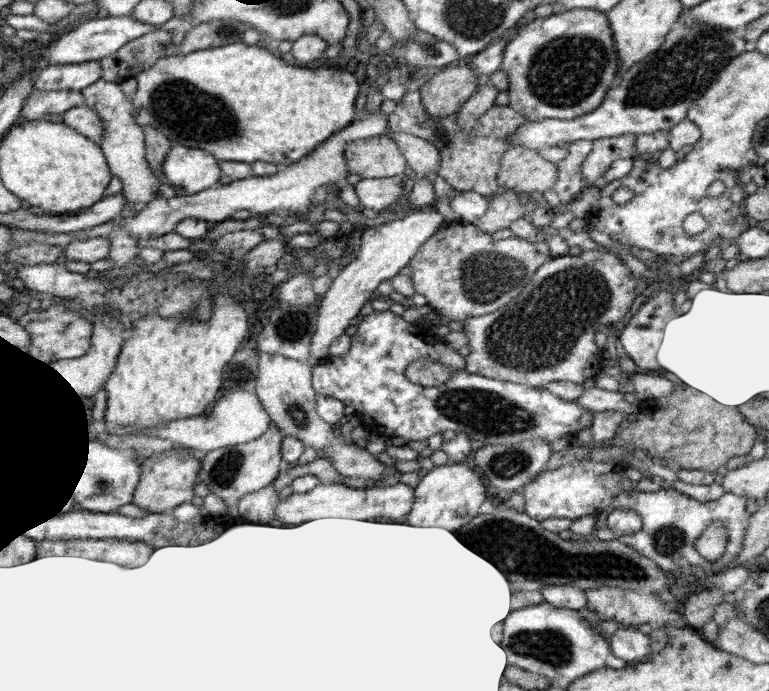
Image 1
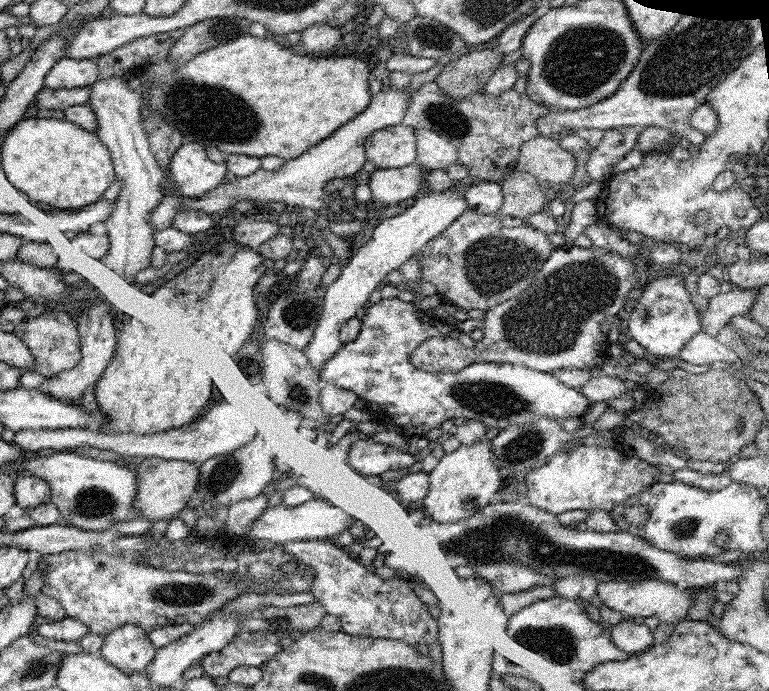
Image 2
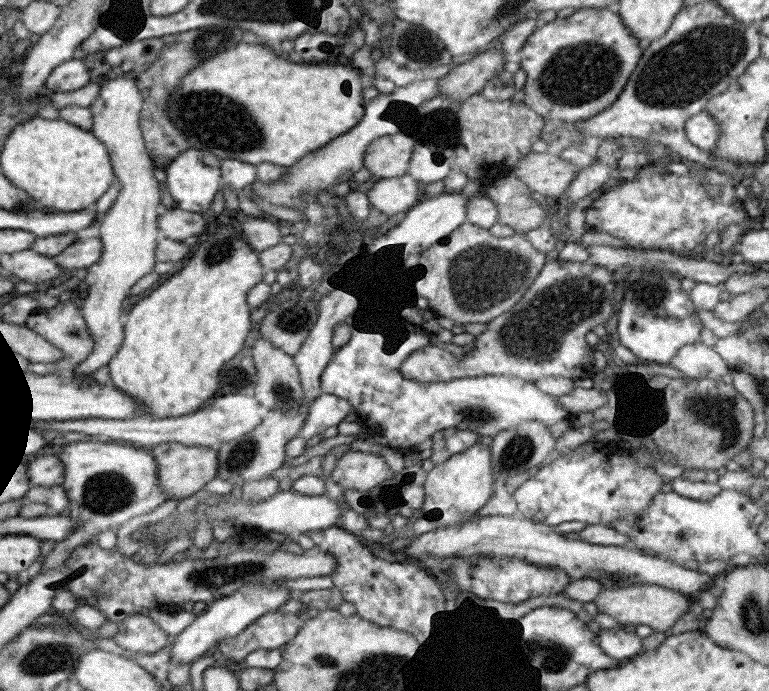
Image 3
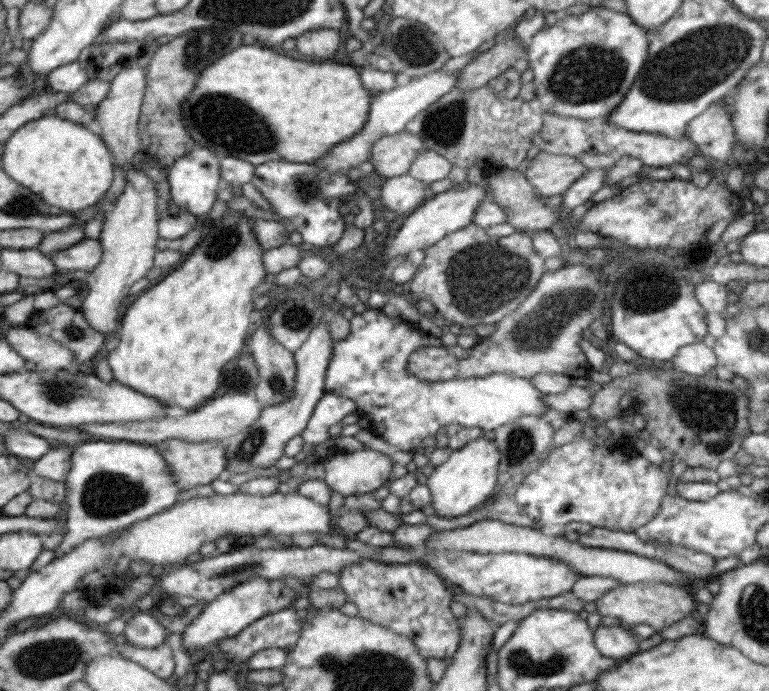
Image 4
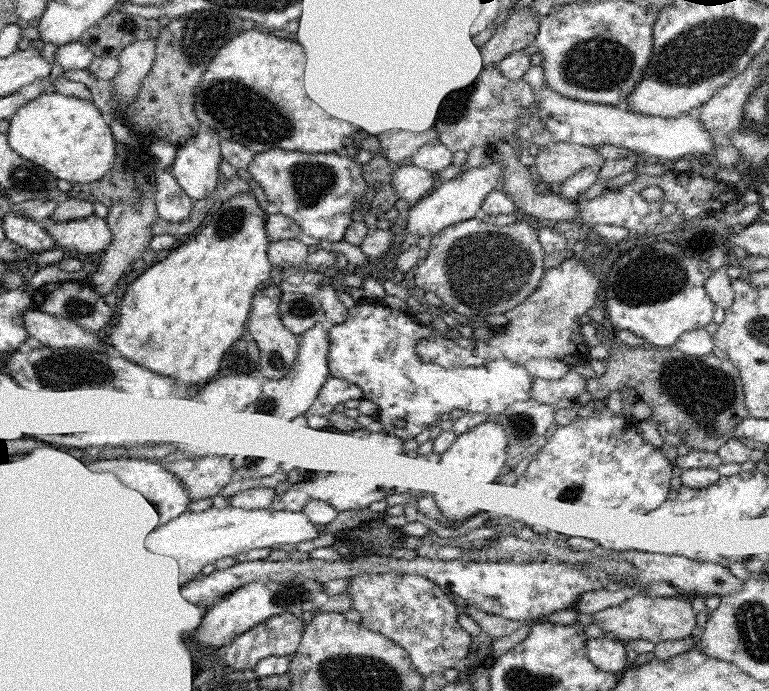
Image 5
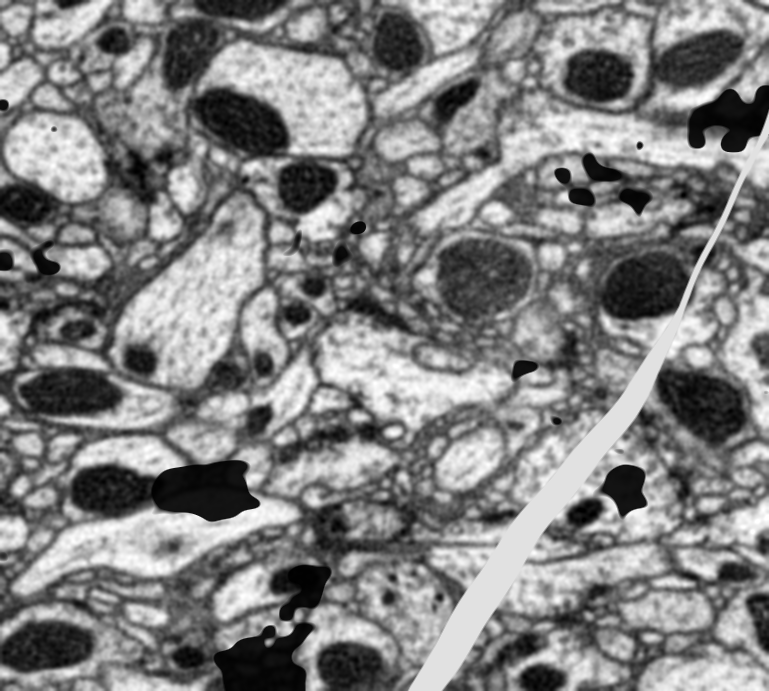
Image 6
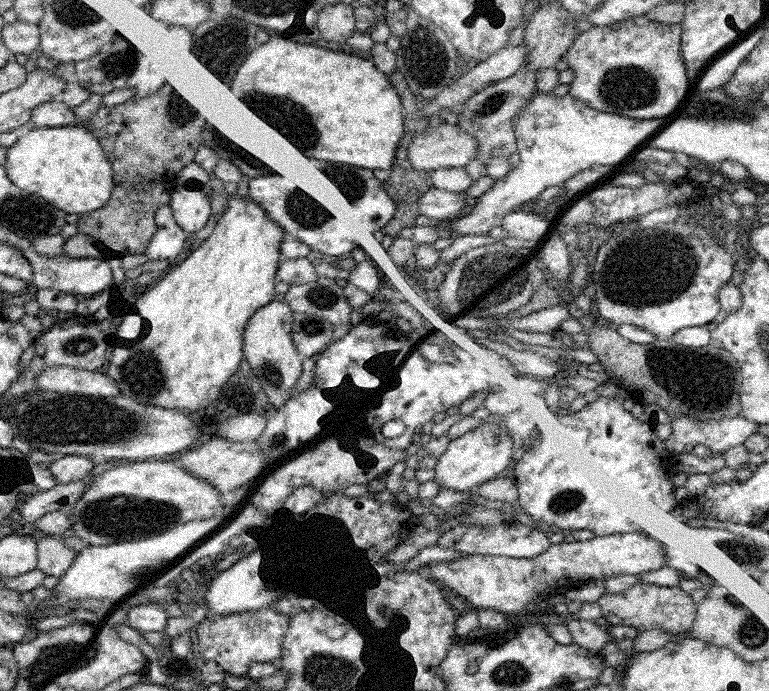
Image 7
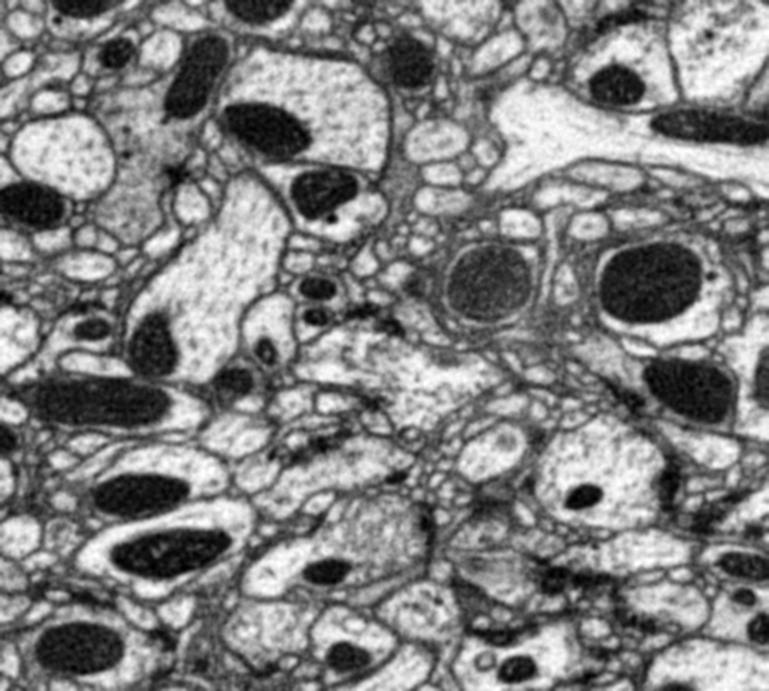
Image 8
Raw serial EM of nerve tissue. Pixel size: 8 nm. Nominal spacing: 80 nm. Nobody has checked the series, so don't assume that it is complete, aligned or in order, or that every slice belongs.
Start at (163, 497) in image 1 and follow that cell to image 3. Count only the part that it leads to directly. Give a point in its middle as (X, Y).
(184, 470)

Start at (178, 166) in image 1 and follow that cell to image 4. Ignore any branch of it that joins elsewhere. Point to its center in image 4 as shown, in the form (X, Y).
(194, 180)

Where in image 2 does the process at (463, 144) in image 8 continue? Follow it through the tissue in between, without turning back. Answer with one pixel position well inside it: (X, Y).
(395, 147)

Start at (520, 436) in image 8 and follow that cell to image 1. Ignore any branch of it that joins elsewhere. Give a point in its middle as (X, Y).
(447, 498)

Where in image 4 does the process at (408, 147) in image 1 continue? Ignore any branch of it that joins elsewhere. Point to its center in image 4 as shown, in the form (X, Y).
(429, 166)

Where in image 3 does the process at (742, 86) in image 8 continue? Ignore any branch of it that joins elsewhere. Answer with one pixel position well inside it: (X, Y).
(701, 55)

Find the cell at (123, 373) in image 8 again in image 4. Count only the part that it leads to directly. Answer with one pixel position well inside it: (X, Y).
(48, 355)

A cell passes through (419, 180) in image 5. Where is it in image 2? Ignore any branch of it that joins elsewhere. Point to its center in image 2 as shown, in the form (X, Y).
(392, 187)

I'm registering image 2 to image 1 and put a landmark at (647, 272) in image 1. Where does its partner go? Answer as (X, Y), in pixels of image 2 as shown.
(654, 264)

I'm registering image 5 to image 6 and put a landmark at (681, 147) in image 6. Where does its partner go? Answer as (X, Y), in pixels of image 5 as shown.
(684, 138)

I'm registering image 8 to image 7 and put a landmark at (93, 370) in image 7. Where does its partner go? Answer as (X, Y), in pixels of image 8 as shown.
(101, 352)

